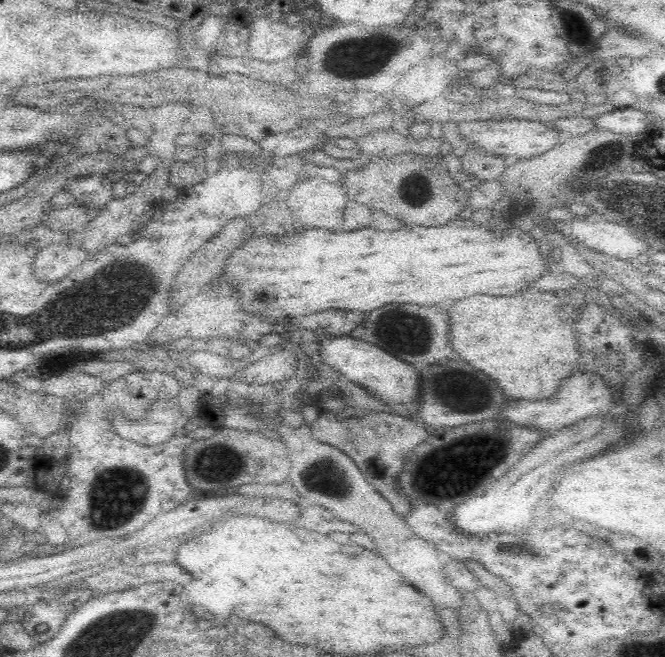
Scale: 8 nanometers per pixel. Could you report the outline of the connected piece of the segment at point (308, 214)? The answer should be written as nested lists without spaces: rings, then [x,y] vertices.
[[[322,178],[302,182],[288,190],[285,203],[294,216],[300,216],[300,220],[306,226],[316,226],[316,216],[324,214],[318,222],[324,224],[340,224],[345,210],[347,198],[342,194],[340,186],[328,184]]]

